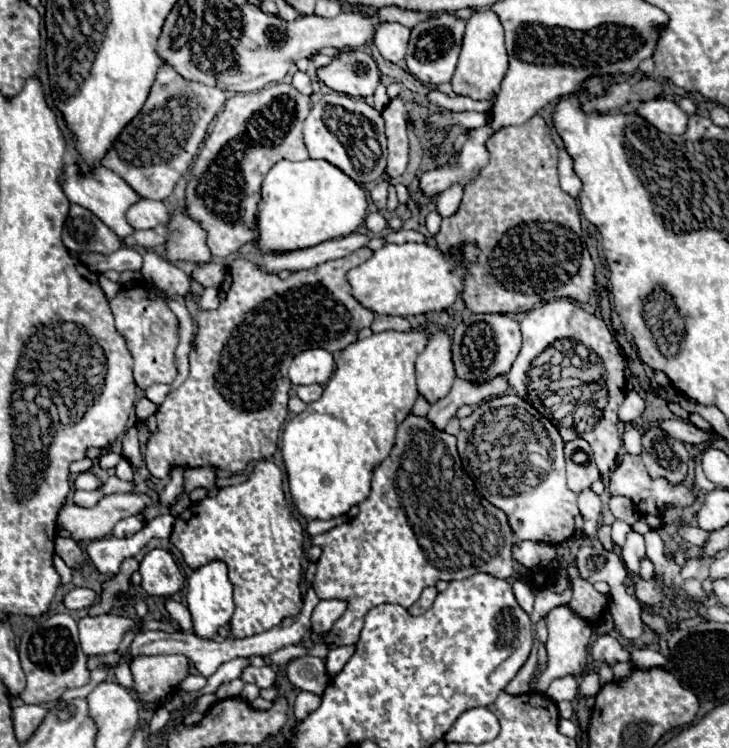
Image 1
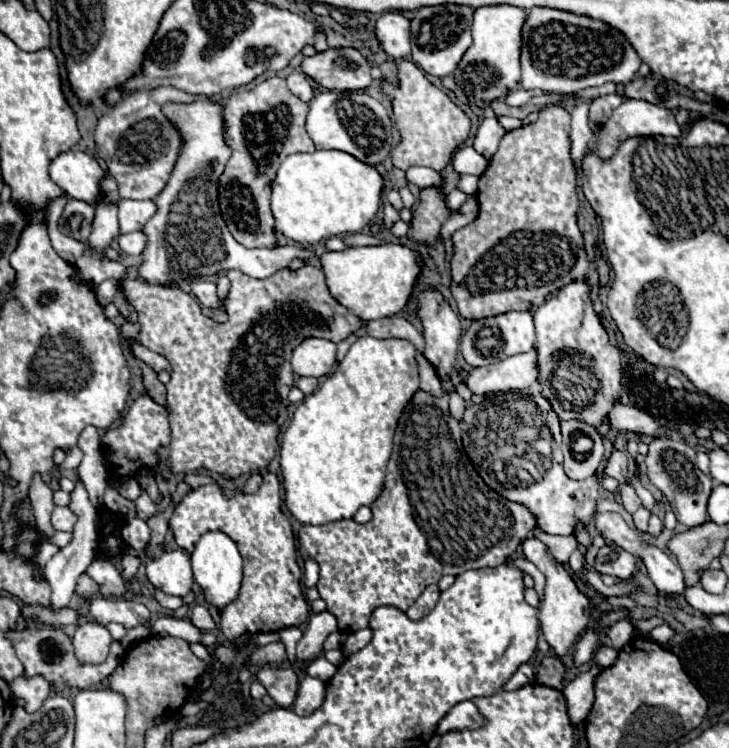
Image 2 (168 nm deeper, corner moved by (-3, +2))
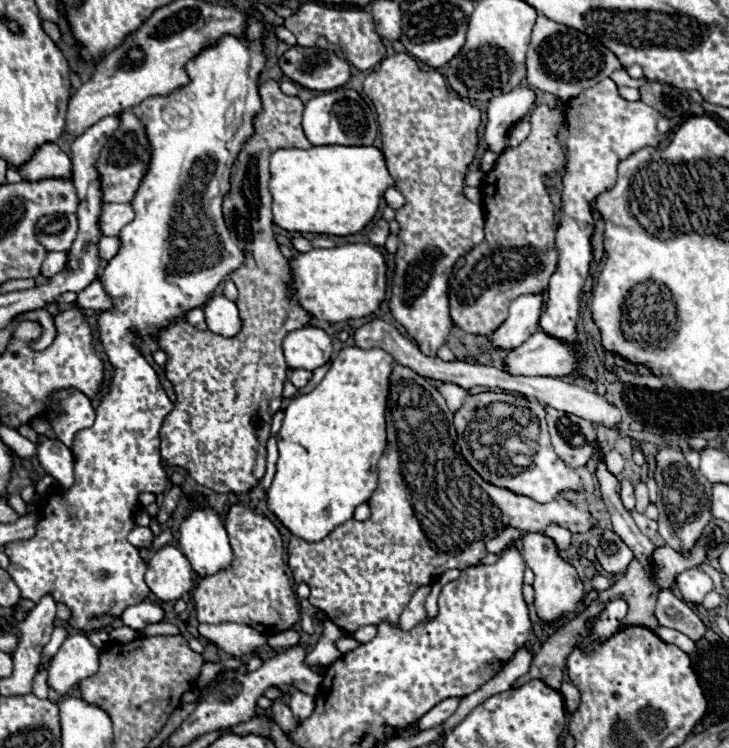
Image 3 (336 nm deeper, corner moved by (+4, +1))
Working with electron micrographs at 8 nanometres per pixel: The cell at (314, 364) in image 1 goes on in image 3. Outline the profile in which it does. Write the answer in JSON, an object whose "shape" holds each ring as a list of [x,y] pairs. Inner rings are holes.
{"shape":[[[316,326],[290,332],[284,338],[282,348],[286,364],[292,370],[304,368],[312,372],[318,366],[324,366],[332,358],[332,338]]]}

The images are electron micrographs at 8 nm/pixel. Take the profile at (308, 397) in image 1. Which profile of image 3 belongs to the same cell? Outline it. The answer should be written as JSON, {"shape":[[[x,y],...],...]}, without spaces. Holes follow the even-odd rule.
{"shape":[[[292,370],[292,374],[290,374],[290,382],[292,382],[298,390],[304,388],[310,378],[312,378],[312,372],[308,372],[308,370]]]}

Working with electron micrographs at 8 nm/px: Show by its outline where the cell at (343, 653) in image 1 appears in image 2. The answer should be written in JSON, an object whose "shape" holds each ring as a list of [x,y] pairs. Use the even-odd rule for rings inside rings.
{"shape":[[[369,627],[351,633],[351,635],[347,637],[345,645],[343,645],[343,657],[349,657],[349,655],[357,653],[357,651],[363,649],[369,641],[371,641],[371,629],[369,629]]]}

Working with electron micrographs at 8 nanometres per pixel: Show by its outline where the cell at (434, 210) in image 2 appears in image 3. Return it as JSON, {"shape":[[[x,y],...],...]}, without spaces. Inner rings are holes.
{"shape":[[[392,54],[384,58],[370,74],[366,74],[364,92],[378,112],[386,166],[396,180],[396,188],[406,198],[406,204],[396,210],[396,220],[400,224],[400,244],[396,252],[390,310],[392,316],[416,340],[418,348],[426,356],[436,356],[438,348],[448,342],[452,328],[452,318],[448,314],[448,278],[452,274],[452,266],[474,244],[484,240],[482,210],[462,194],[464,174],[474,158],[478,144],[480,110],[454,96],[446,86],[446,78],[438,70],[422,70],[408,54]]]}

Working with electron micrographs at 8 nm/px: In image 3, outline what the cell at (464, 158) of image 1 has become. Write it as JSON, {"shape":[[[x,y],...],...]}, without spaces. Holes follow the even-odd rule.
{"shape":[[[518,86],[508,94],[496,96],[488,102],[486,110],[486,126],[482,140],[488,144],[488,150],[500,154],[506,146],[506,134],[534,108],[534,92],[530,88]]]}

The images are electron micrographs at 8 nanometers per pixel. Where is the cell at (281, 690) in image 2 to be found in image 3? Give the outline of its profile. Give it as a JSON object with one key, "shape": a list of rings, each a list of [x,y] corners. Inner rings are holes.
{"shape":[[[274,700],[274,702],[272,702],[272,712],[274,712],[276,724],[278,724],[284,732],[292,732],[292,730],[298,726],[298,720],[292,716],[290,708],[288,708],[284,702]]]}

